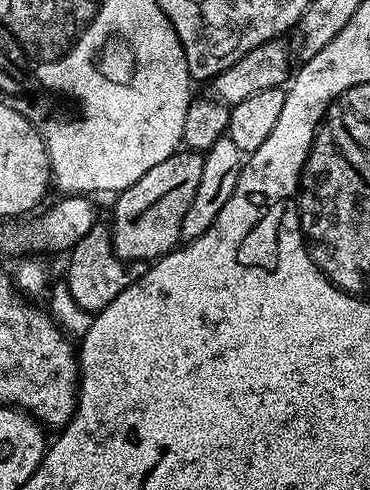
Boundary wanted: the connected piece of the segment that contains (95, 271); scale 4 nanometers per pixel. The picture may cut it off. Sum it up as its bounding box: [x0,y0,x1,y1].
[65,224,145,312]

